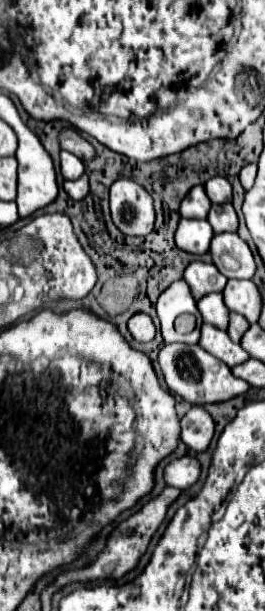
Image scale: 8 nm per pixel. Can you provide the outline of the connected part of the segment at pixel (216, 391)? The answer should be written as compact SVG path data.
M181 343L165 345L159 351L157 359L159 359L159 367L163 371L169 391L181 395L191 405L207 405L207 403L227 401L249 389L249 385L243 379L237 379L223 361L213 357L199 345L181 345Z

